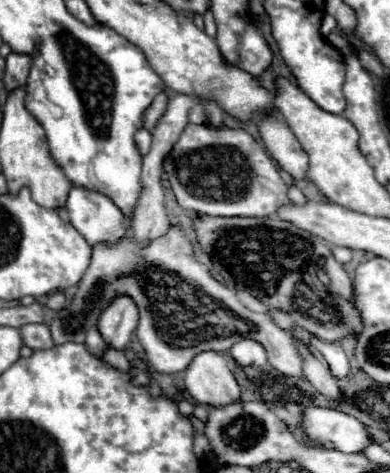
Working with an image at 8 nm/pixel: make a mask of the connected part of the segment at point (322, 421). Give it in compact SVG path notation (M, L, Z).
M314 405L306 407L304 417L300 419L300 429L308 441L332 441L342 453L362 453L374 443L372 433L360 419Z

